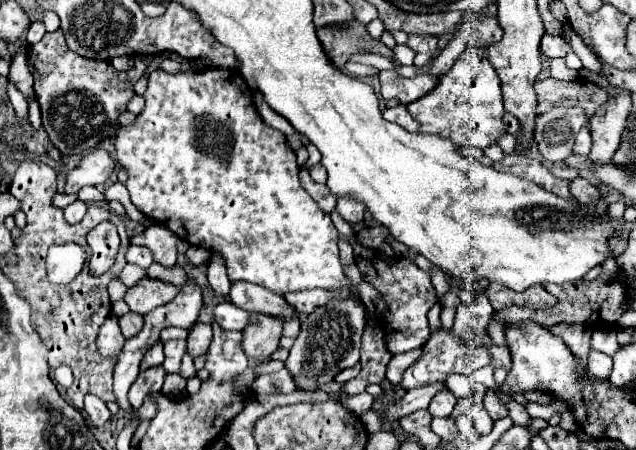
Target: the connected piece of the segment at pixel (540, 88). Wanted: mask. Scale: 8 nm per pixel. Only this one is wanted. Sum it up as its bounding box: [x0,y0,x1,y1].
[534,78,608,116]

